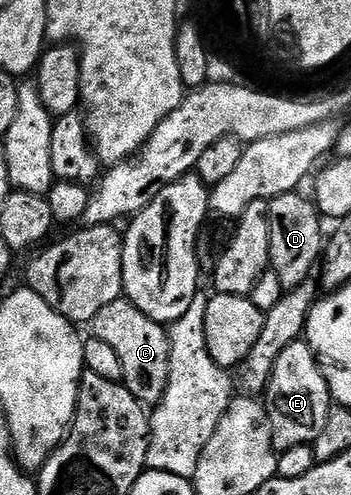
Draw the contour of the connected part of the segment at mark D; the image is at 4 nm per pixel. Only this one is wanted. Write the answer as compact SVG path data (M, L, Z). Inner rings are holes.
M298 191L284 193L280 197L269 200L269 204L270 270L276 273L283 292L292 291L296 289L296 285L304 285L304 281L311 279L319 266L324 246L323 220L313 198L306 196L305 199Z

